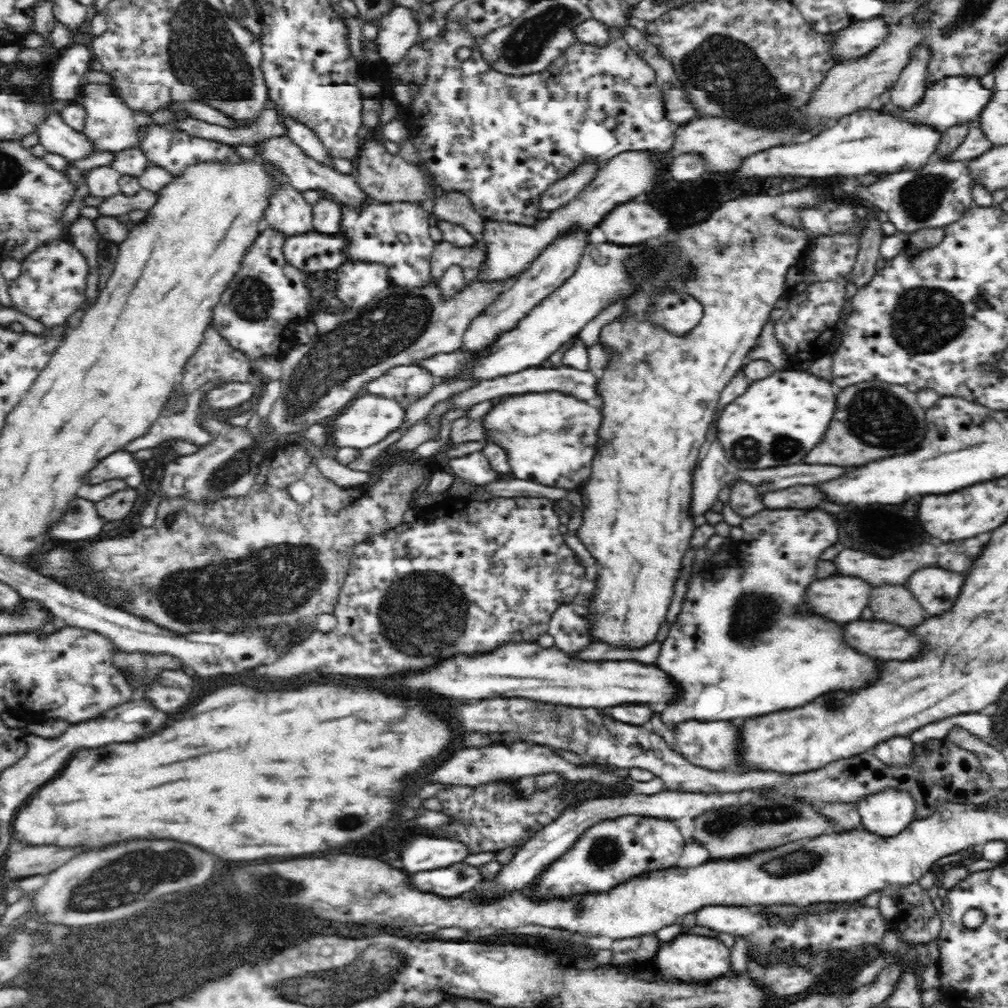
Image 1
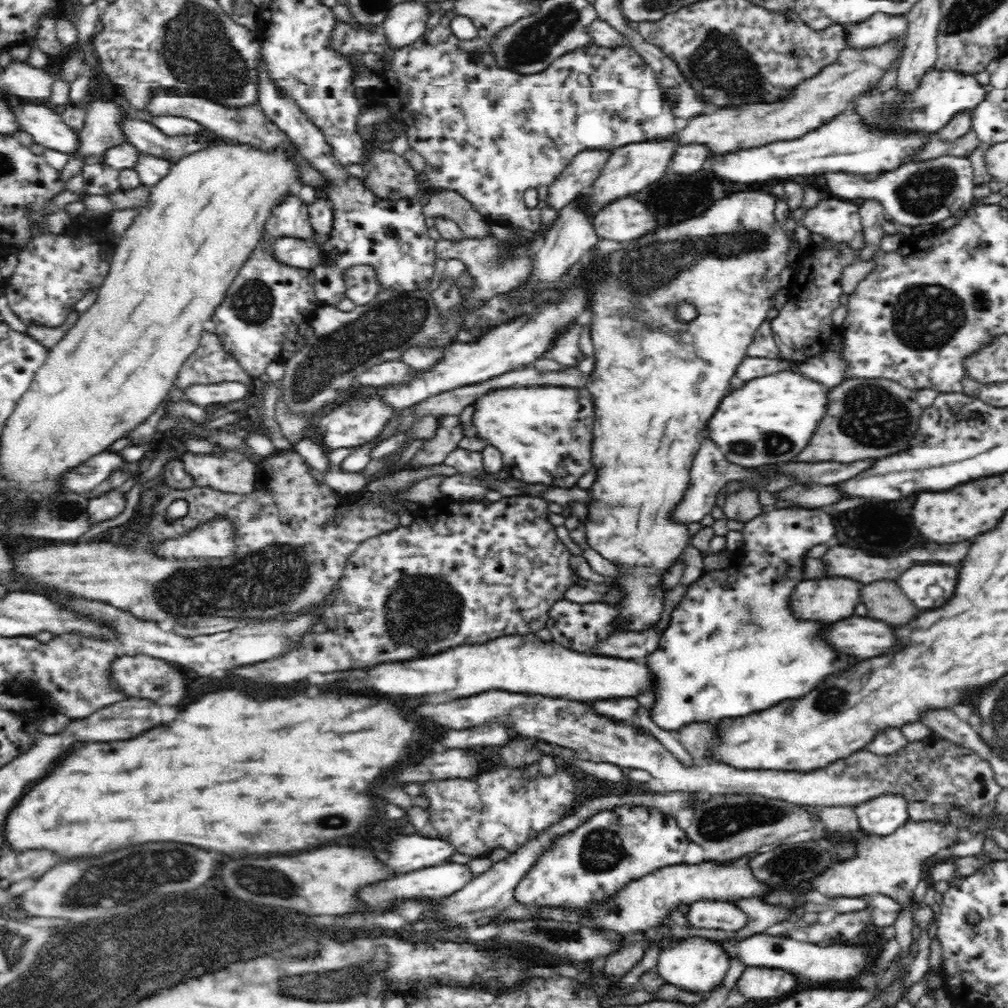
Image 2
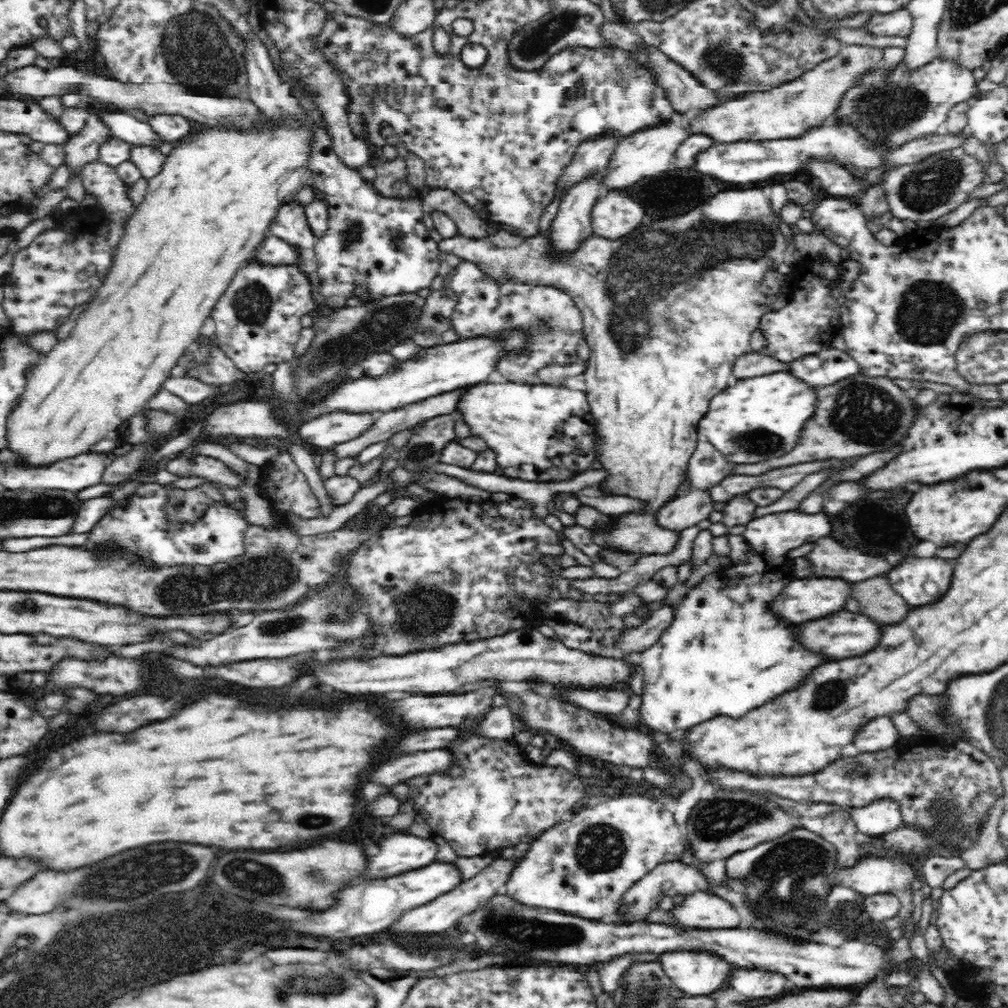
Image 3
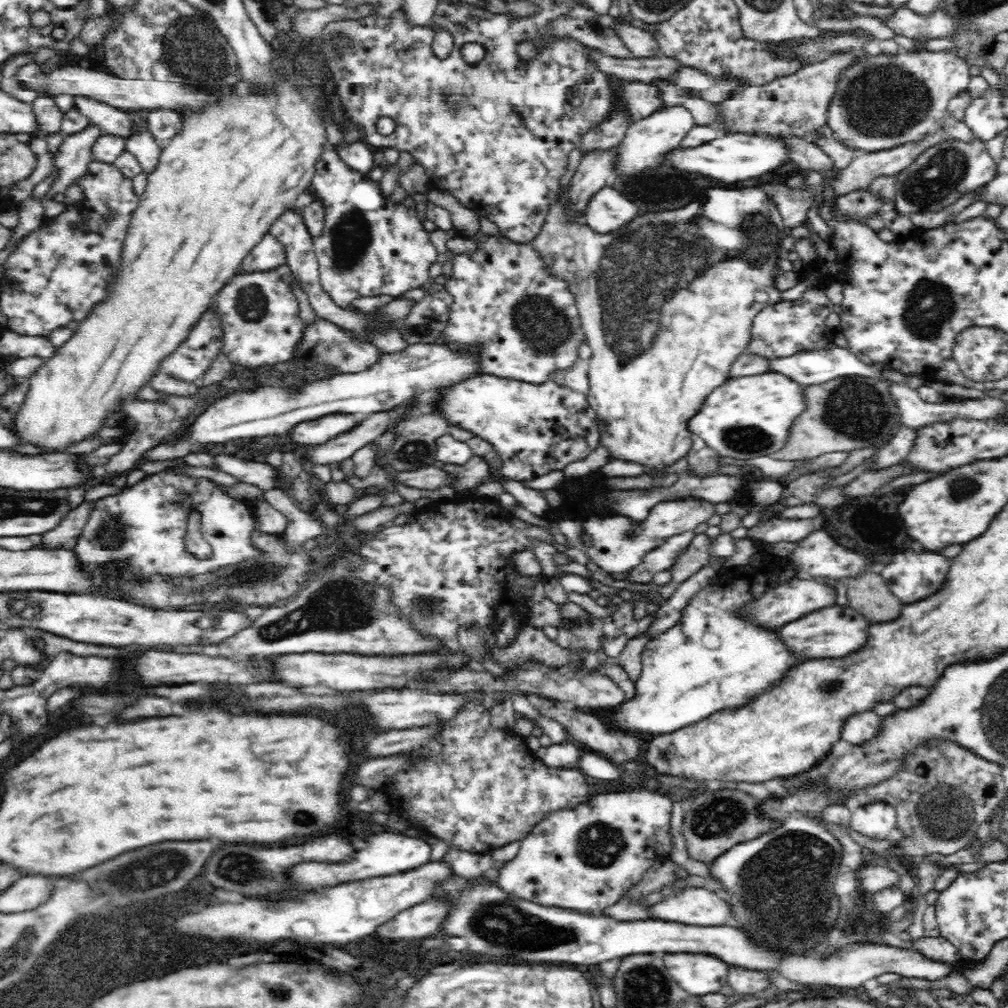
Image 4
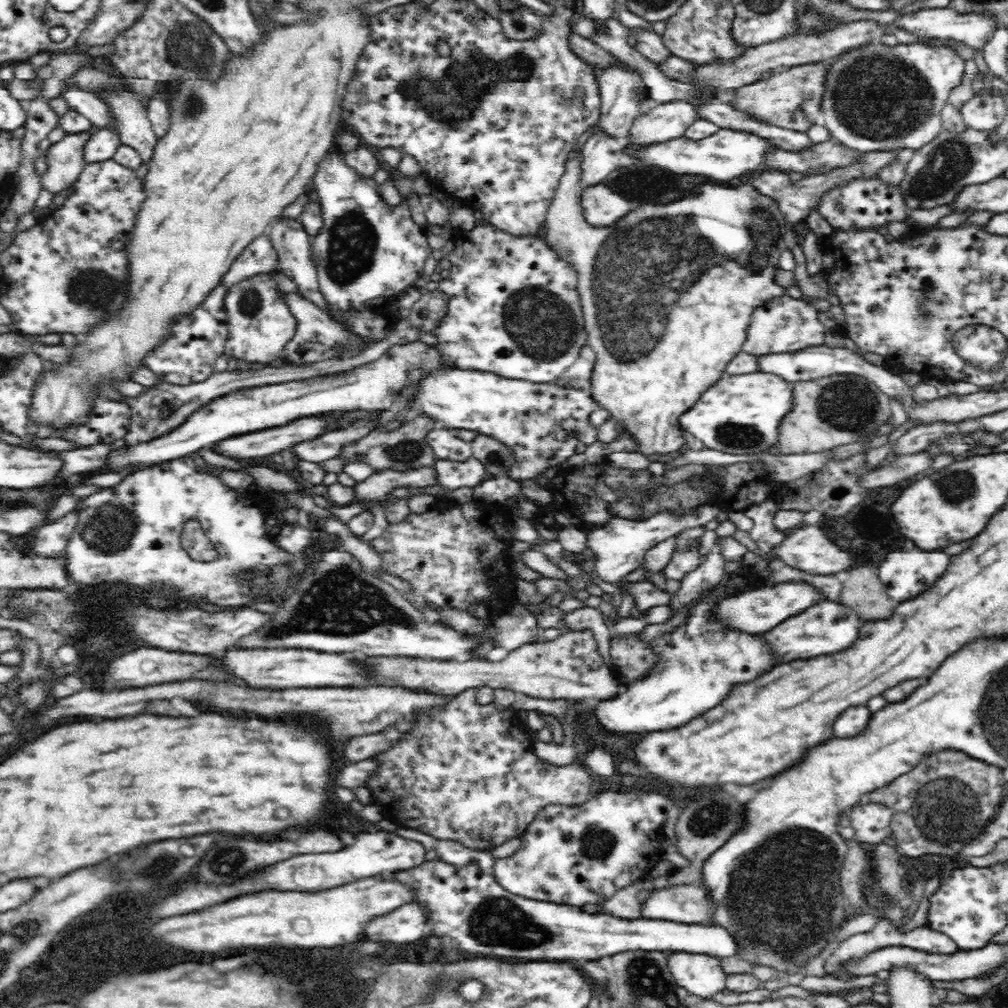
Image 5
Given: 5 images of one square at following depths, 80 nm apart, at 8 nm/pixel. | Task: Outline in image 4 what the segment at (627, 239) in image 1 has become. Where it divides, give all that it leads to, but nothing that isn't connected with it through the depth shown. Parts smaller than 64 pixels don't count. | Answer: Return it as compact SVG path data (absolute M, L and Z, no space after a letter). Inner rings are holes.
M612 186L600 187L591 194L583 210L584 222L600 233L619 230L639 212L638 207Z

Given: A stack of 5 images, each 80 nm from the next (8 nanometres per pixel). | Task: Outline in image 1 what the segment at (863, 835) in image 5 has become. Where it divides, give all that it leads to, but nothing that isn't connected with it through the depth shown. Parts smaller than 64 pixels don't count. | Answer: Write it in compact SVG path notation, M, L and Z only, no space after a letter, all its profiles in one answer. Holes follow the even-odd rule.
M886 789L856 804L863 830L891 837L915 819L914 801L907 792Z

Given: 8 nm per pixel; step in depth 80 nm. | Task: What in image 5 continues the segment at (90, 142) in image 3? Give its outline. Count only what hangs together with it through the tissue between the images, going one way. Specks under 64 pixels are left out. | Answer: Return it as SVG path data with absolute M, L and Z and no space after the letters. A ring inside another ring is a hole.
M93 129L75 135L66 133L62 140L51 144L44 153L45 171L39 176L44 190L56 194L73 186L86 164L83 146L90 131Z

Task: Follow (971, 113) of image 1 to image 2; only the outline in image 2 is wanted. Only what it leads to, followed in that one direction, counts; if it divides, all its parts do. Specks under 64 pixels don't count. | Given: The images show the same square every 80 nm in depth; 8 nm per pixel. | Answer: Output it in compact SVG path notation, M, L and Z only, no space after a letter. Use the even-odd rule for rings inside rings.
M936 65L921 74L915 88L912 92L903 92L898 84L890 90L880 90L876 85L868 87L866 92L852 100L849 111L861 118L865 128L881 130L884 134L937 134L954 113L964 109L970 111L986 98L986 91L976 81L974 74L956 69L938 69Z

